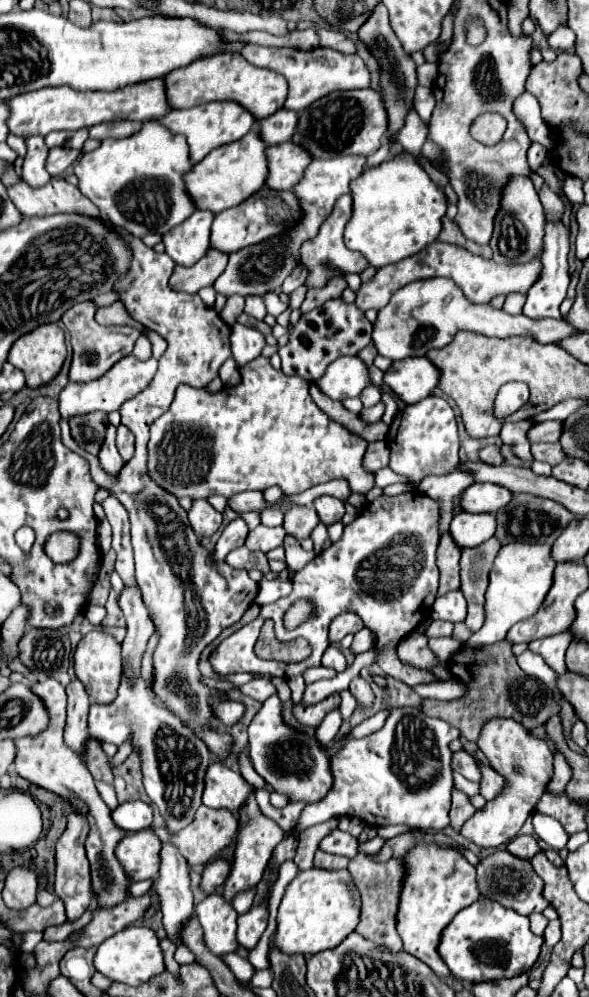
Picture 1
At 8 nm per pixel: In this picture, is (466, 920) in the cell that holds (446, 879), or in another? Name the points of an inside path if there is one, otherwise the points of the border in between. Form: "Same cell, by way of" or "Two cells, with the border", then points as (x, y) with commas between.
Two cells, with the border (450, 975), (448, 967), (444, 964), (437, 951), (442, 930), (454, 919), (458, 912), (468, 908), (468, 906), (474, 904), (481, 897)

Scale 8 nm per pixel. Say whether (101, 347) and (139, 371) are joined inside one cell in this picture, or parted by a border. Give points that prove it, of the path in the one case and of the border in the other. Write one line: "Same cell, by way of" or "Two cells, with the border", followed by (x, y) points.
Two cells, with the border (70, 381), (88, 383), (100, 379), (106, 372), (110, 371), (110, 368), (118, 360), (131, 355)

